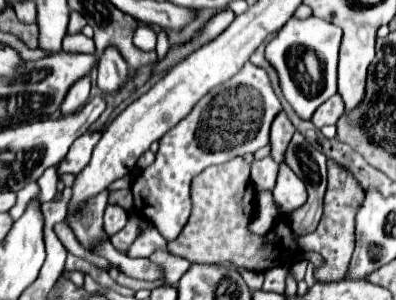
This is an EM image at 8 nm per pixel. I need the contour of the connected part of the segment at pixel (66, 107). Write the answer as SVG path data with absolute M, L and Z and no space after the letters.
M82 76L78 82L74 82L74 86L68 90L64 102L62 102L62 114L72 114L74 110L82 108L88 102L88 94L90 94L90 76Z

